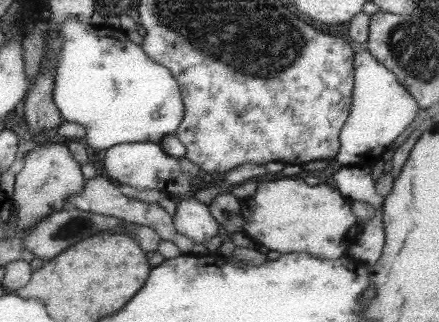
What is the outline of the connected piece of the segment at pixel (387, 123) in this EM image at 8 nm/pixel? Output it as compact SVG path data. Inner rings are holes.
M367 51L353 53L353 97L350 111L340 133L340 150L334 155L334 161L340 166L370 165L388 150L392 143L416 117L416 100L401 87L397 77L378 63Z

